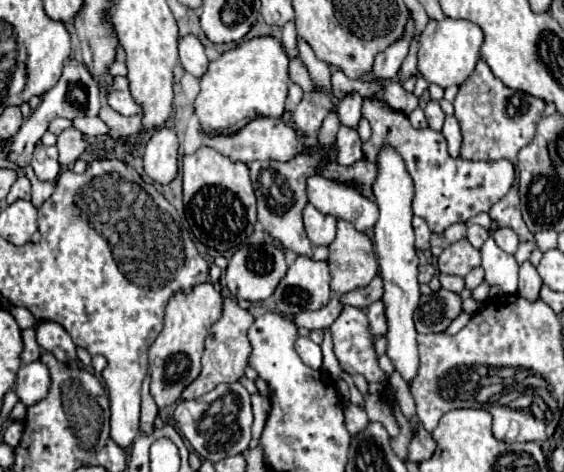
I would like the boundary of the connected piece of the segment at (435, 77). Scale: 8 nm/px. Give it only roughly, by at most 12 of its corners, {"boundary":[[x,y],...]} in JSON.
{"boundary":[[430,19],[418,71],[440,87],[462,85],[480,59],[472,21]]}

